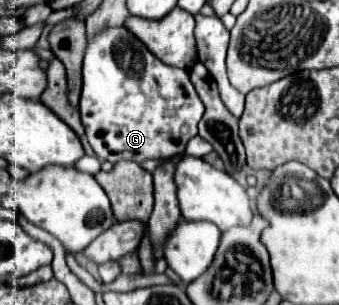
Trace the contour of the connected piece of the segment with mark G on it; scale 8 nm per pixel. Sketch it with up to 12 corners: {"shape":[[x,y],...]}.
{"shape":[[126,28],[88,42],[80,114],[100,160],[182,154],[188,70]]}

